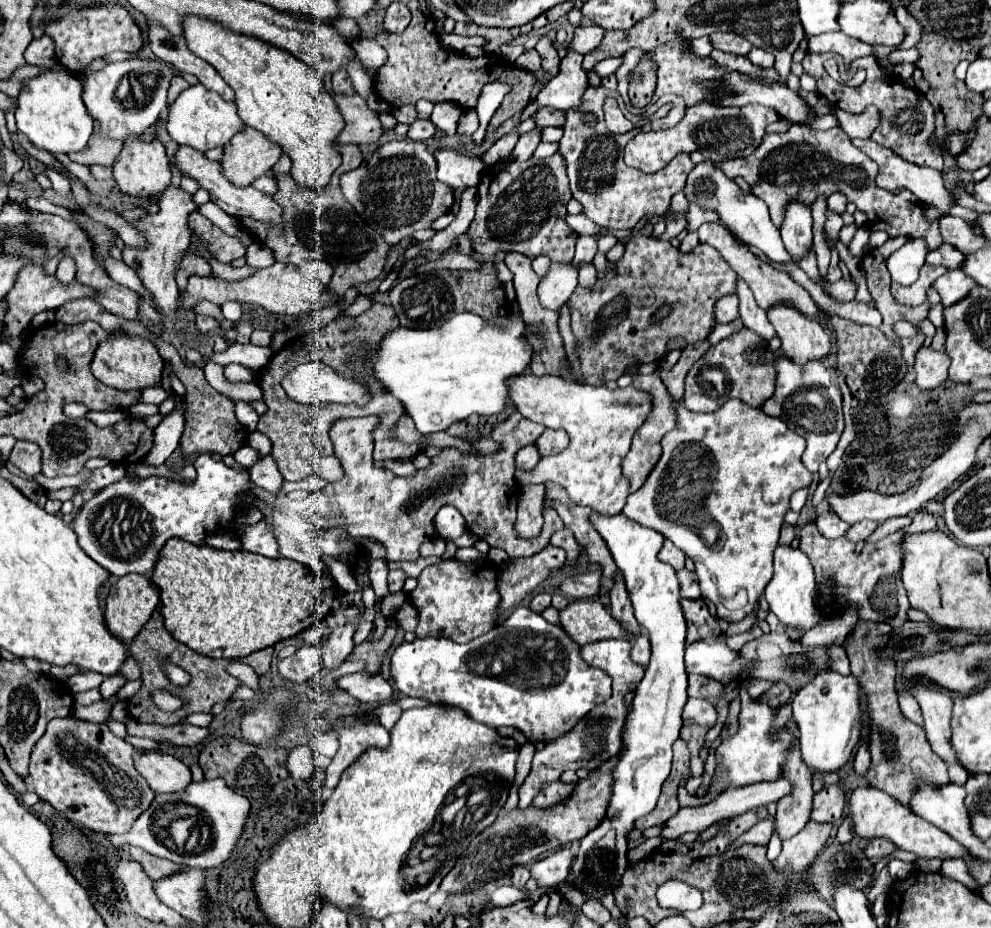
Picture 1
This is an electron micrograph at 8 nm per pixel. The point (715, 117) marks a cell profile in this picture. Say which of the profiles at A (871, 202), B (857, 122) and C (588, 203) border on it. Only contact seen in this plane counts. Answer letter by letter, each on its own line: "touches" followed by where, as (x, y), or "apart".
A: touches (754, 149)
B: apart
C: touches (648, 131)

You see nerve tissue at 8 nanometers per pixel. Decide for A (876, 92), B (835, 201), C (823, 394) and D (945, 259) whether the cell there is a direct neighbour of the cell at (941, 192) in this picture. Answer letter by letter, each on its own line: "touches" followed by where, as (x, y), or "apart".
A: touches (904, 158)
B: apart
C: apart
D: apart

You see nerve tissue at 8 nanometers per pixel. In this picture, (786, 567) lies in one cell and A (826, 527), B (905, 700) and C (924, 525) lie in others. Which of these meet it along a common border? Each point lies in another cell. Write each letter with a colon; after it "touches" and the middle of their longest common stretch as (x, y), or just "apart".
A: apart
B: apart
C: touches (815, 578)

